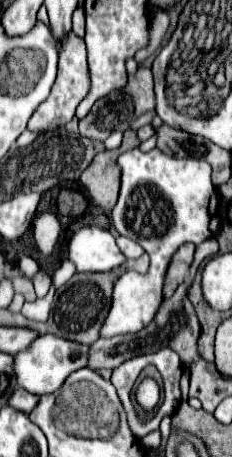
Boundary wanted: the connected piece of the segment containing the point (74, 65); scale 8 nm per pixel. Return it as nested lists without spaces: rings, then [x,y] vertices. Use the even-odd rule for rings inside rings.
[[[69,33],[69,37],[61,45],[59,73],[57,73],[57,81],[51,89],[51,95],[37,107],[37,111],[29,119],[27,129],[33,133],[51,133],[57,127],[69,123],[75,117],[77,105],[83,101],[83,97],[87,97],[87,89],[91,89],[91,79],[89,79],[89,69],[87,69],[85,41],[79,39],[75,33]]]

